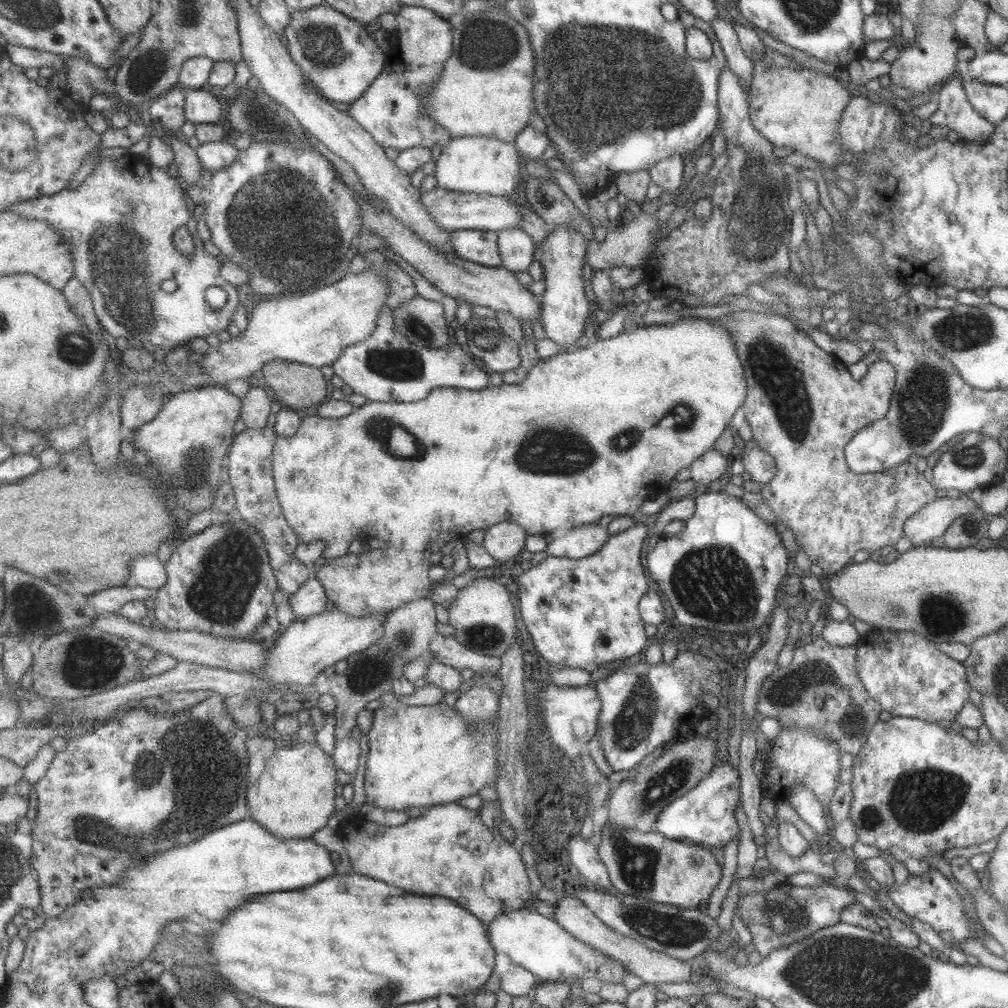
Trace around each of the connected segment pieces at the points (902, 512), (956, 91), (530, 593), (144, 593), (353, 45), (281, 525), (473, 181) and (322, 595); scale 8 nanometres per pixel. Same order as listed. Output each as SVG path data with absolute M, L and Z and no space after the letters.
M741 310L739 312L731 312L722 317L716 318L717 323L721 323L725 327L725 331L729 331L729 337L735 343L735 351L741 360L743 372L745 372L745 400L741 404L740 409L744 413L745 422L750 428L751 441L754 446L761 449L767 455L773 457L775 474L770 478L767 484L760 487L760 495L763 497L765 504L769 506L771 511L777 515L778 520L783 523L795 537L796 543L801 546L801 550L807 554L807 558L811 564L819 566L825 573L836 573L845 565L852 562L853 554L857 550L864 550L867 553L875 552L883 546L893 546L903 536L903 524L909 516L913 516L913 512L917 512L919 508L923 508L925 504L935 499L936 488L932 482L928 482L921 472L917 470L913 462L904 462L897 464L895 468L889 468L881 472L853 474L849 472L849 468L845 466L843 460L843 446L853 438L853 435L862 429L865 425L875 422L885 416L889 401L892 395L892 386L895 382L895 371L893 367L886 361L875 361L868 365L866 373L859 380L853 380L847 366L831 353L823 351L817 347L808 335L797 328L790 319L781 317L775 312L752 312L749 310Z
M949 77L937 96L937 109L929 117L931 125L947 126L955 139L967 138L971 143L979 144L991 140L995 125L975 112L963 91L960 77Z
M639 517L633 525L619 535L609 535L607 542L596 554L579 560L548 555L544 561L534 565L527 572L519 573L523 621L538 653L549 665L590 670L636 659L647 642L638 603L647 593L646 570L641 566L643 562L641 544L647 538L645 522L650 520L650 517Z
M115 586L99 592L94 593L92 596L87 597L91 604L98 612L118 612L121 606L125 606L125 602L134 600L145 600L151 596L157 596L159 588L145 588L143 586Z
M329 4L317 5L304 11L294 10L291 24L285 28L285 36L292 57L304 75L330 101L353 104L385 70L386 53L365 30L365 24Z
M265 427L261 430L246 428L237 434L227 458L230 474L229 483L237 499L238 514L253 525L253 528L257 528L267 543L279 544L285 552L293 556L302 540L285 518L277 492L273 464L277 439L279 436L275 427Z
M485 135L454 137L441 150L435 164L437 186L451 191L513 197L525 178L521 174L521 159L515 142Z
M315 575L299 586L299 589L290 596L289 602L295 615L307 617L322 614L327 610L327 604L331 604L325 586Z

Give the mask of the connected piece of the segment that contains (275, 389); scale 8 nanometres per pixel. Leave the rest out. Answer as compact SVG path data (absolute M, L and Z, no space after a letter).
M273 360L263 366L262 372L274 398L286 408L308 414L329 396L329 382L317 367Z

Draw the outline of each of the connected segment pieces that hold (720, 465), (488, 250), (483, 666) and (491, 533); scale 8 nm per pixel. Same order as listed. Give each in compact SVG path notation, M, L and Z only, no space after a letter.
M713 449L707 450L690 464L690 479L697 485L717 486L728 474L730 461L730 457L721 456Z
M459 230L452 232L452 242L459 256L486 267L503 266L498 244L500 234L489 230Z
M437 634L431 642L429 654L447 666L460 670L470 669L473 672L489 671L499 674L502 658L489 657L463 645L454 636Z
M507 521L486 530L483 544L499 563L511 564L526 551L525 542L529 535L520 524Z

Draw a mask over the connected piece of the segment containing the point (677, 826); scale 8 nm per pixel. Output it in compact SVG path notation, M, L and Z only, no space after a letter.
M727 760L718 761L711 771L701 778L693 788L687 790L681 797L661 808L655 820L655 831L665 838L688 842L700 846L724 847L733 836L737 836L739 828L733 815L733 810L739 804L739 773L731 767Z

